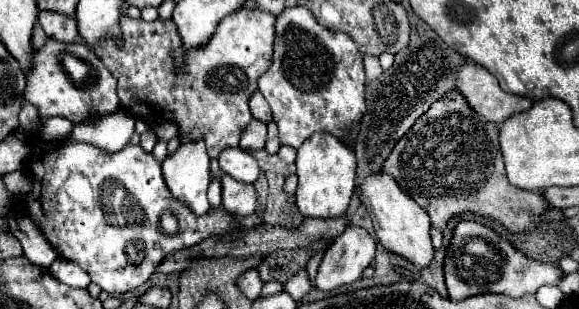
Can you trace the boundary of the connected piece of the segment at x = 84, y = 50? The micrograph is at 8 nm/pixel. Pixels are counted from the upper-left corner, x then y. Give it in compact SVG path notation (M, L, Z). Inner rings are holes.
M46 37L44 45L40 49L34 49L34 53L32 53L30 71L26 73L24 99L38 109L42 119L66 117L72 123L82 123L82 121L118 111L114 75L102 63L98 63L94 53L84 43L64 43L64 41L56 41L52 37ZM64 53L70 53L70 55L82 59L84 63L88 63L92 67L92 71L98 71L98 81L84 81L82 87L76 85L60 65L60 55L64 55Z

